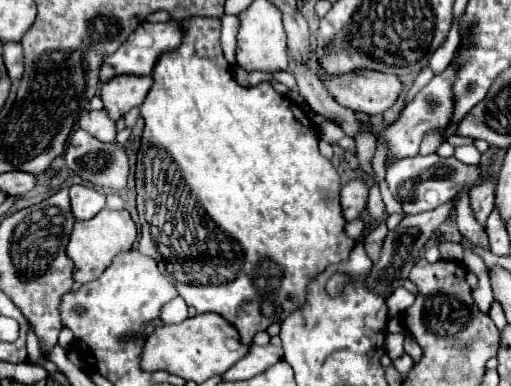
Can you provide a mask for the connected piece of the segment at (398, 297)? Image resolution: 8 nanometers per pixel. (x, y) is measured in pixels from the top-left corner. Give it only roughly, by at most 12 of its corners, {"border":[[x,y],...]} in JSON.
{"border":[[404,287],[388,299],[388,315],[402,319],[402,311],[414,303],[414,295]]}

